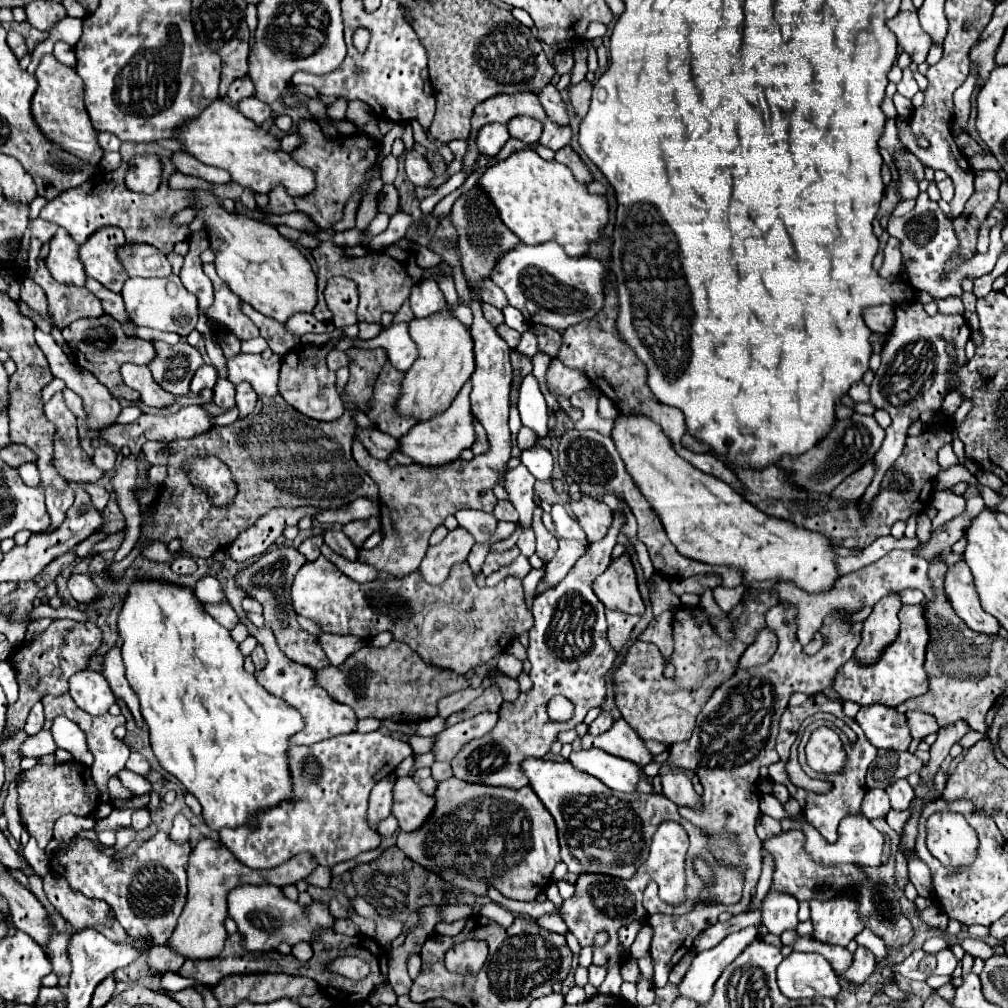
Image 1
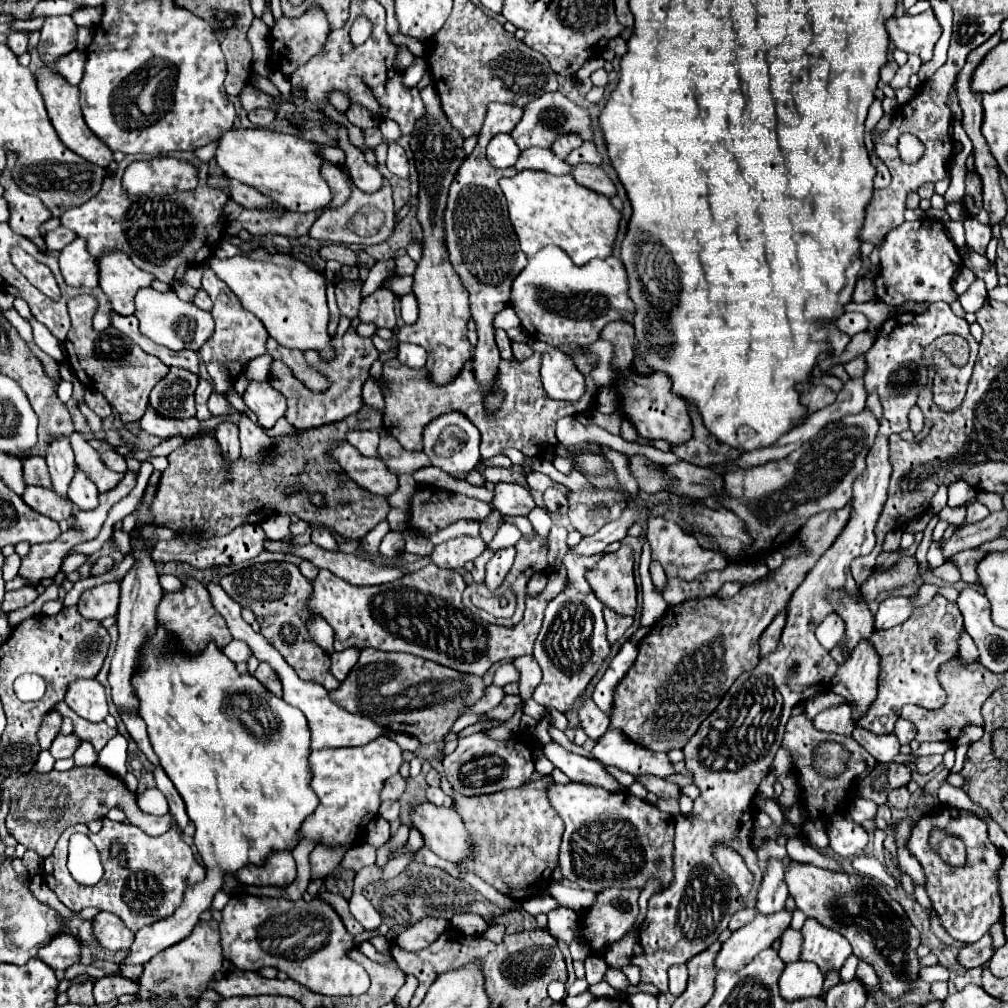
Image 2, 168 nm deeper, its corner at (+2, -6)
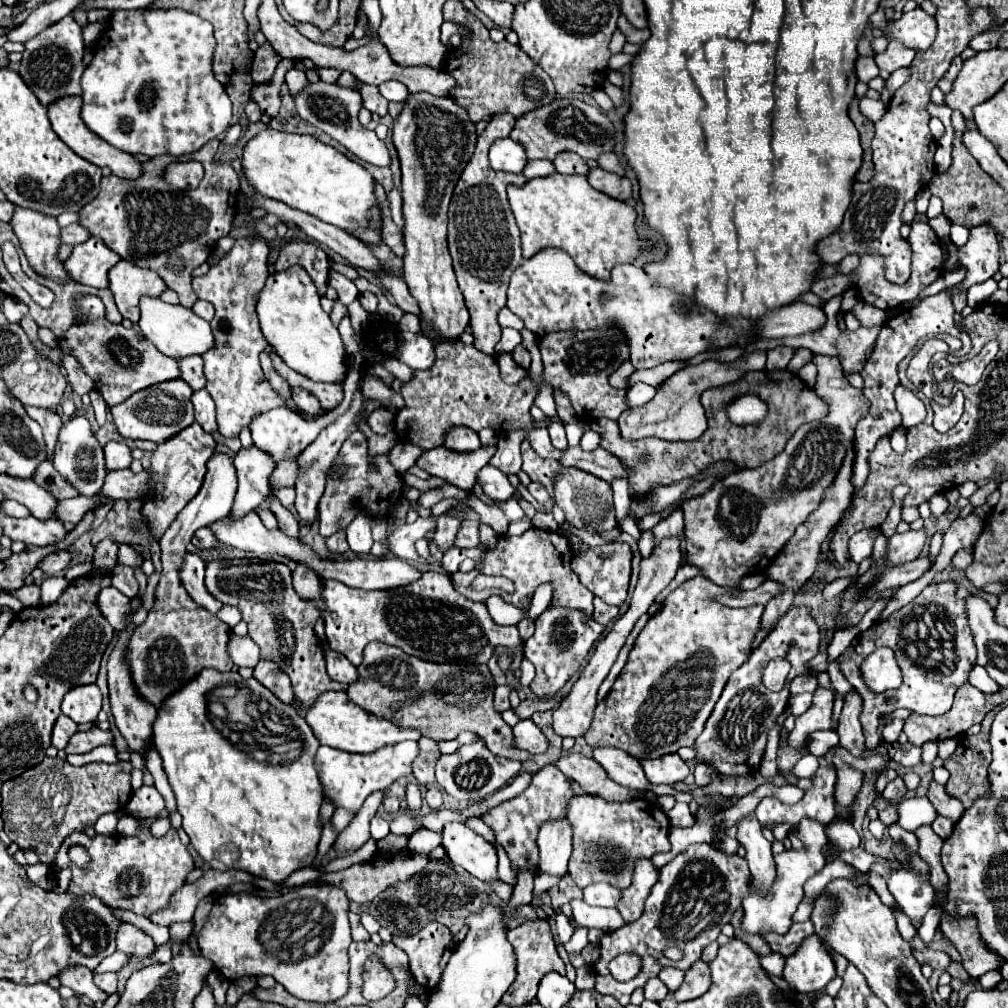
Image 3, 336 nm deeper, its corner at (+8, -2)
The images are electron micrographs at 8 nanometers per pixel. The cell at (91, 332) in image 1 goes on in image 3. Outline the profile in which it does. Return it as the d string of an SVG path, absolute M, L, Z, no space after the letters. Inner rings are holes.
M95 295L81 297L79 307L89 315L87 323L71 327L59 339L59 345L61 345L63 353L73 355L81 363L85 373L95 379L97 391L103 395L103 399L109 407L123 403L133 393L137 393L145 387L181 377L177 359L167 357L161 351L157 351L157 347L153 343L149 343L145 337L141 337L135 329L127 329L123 325L109 323L103 315L105 307L99 297L95 297Z

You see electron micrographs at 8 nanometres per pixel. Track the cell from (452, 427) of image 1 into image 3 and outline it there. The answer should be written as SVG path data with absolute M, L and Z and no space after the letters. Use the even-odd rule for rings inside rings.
M461 427L461 431L453 431L453 435L447 435L443 445L453 451L475 451L477 447L481 447L479 435L473 431L465 431L465 427Z

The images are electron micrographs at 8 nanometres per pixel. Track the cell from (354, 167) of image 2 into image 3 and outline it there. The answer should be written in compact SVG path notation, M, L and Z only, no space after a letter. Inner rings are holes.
M377 183L375 187L375 195L381 197L381 210L383 211L383 227L382 241L388 245L394 254L403 258L405 247L403 244L402 229L396 226L391 218L389 203L387 203L387 193L383 191L383 187Z

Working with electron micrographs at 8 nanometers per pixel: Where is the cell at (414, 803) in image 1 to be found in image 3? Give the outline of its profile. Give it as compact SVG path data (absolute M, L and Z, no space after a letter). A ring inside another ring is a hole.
M447 823L443 829L443 843L453 863L461 865L483 883L497 881L497 851L479 833L461 823Z

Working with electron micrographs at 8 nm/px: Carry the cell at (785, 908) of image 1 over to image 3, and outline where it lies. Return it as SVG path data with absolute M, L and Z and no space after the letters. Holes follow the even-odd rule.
M755 815L741 819L741 823L737 825L737 841L747 851L749 869L753 875L751 889L767 891L775 877L773 853L771 853L771 843L763 837L763 825L757 821Z

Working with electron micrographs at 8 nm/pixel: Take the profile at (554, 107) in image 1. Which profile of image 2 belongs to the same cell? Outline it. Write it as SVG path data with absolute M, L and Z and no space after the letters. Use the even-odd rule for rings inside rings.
M563 133L563 135L559 135L559 137L553 141L551 151L553 151L559 159L565 159L571 149L579 147L579 143L583 143L583 139L579 139L577 133Z

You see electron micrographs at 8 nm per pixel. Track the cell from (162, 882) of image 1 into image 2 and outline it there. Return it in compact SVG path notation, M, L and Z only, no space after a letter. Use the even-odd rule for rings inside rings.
M105 817L101 831L89 833L95 847L101 853L101 863L105 867L105 875L93 887L79 885L67 871L67 845L69 845L69 837L77 831L85 833L87 827L73 825L69 829L65 829L65 833L59 837L59 841L55 845L53 855L49 855L43 861L45 883L57 893L57 897L71 911L81 911L85 907L111 911L133 933L137 933L145 925L171 917L175 913L175 909L183 903L185 889L205 879L205 867L195 861L191 847L185 843L185 839L177 827L169 829L167 833L163 833L159 837L149 837L147 833L143 833L139 827L135 827L131 823L117 823L117 821L111 821ZM115 843L123 843L123 849L127 851L127 867L121 867L117 857L109 855L109 851ZM55 885L57 885L57 889L55 889Z

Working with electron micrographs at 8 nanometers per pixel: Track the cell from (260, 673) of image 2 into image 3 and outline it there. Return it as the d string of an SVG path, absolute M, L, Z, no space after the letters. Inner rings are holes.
M259 661L259 665L255 667L255 679L263 687L267 687L275 697L279 697L283 703L289 705L289 703L295 701L295 693L291 689L289 677L275 663Z

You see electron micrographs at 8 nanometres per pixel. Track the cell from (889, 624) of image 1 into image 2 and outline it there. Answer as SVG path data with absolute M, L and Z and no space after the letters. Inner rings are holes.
M861 639L853 649L851 657L843 661L839 667L831 689L843 695L849 703L855 703L853 721L857 721L863 711L877 697L877 677L879 677L879 653L869 643L869 639Z

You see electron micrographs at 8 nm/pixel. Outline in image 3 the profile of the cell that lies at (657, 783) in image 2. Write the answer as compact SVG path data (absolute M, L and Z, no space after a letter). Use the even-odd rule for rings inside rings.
M597 747L593 749L593 759L607 771L607 775L629 789L647 789L649 781L645 779L643 767L631 755L615 747Z

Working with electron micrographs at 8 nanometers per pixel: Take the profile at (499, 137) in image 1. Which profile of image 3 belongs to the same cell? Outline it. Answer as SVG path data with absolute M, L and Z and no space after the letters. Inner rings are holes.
M497 139L489 149L489 163L495 171L505 173L521 173L527 165L525 149L513 139Z

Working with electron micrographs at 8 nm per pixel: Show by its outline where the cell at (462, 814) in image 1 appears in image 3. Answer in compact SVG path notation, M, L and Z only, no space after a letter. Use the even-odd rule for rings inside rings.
M547 765L539 773L533 775L531 785L521 795L501 803L499 807L495 807L493 811L489 811L483 817L483 821L495 831L497 841L507 851L511 865L517 873L521 873L521 871L537 873L539 871L539 849L537 849L537 841L535 841L539 825L549 819L565 819L567 803L571 801L571 797L575 797L573 789L571 789L571 781L555 765Z

